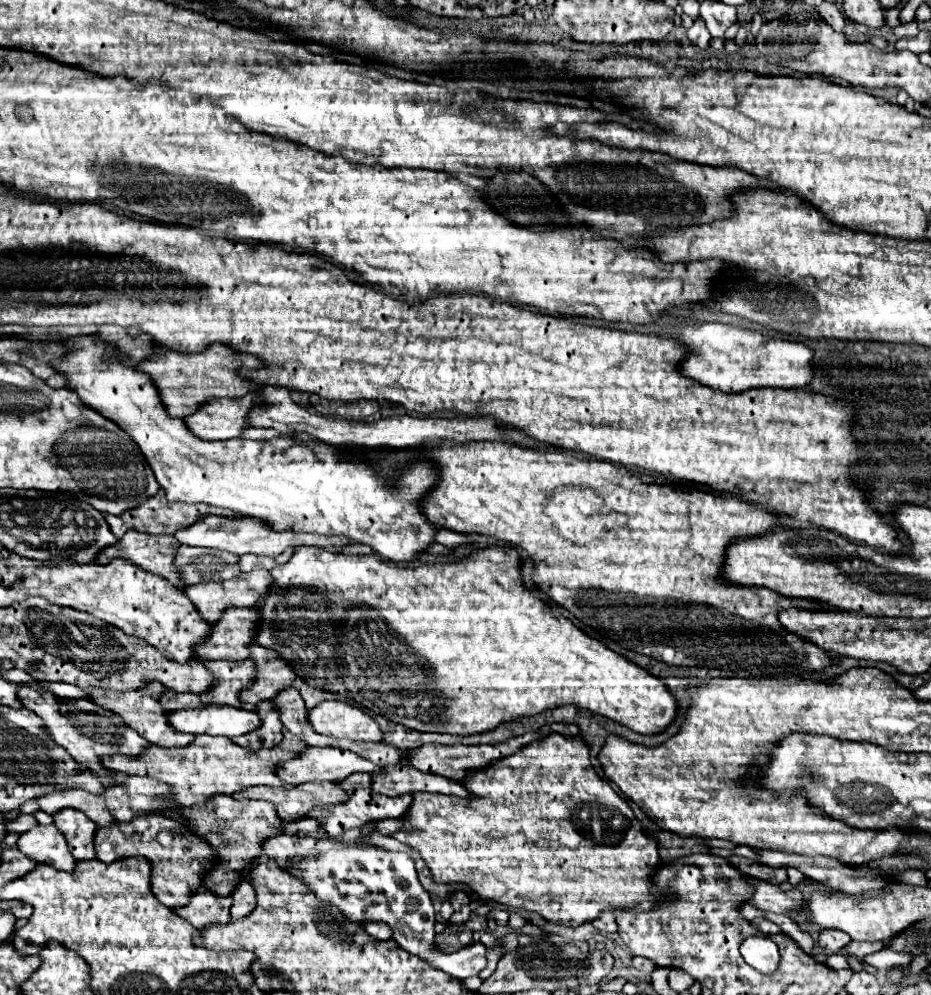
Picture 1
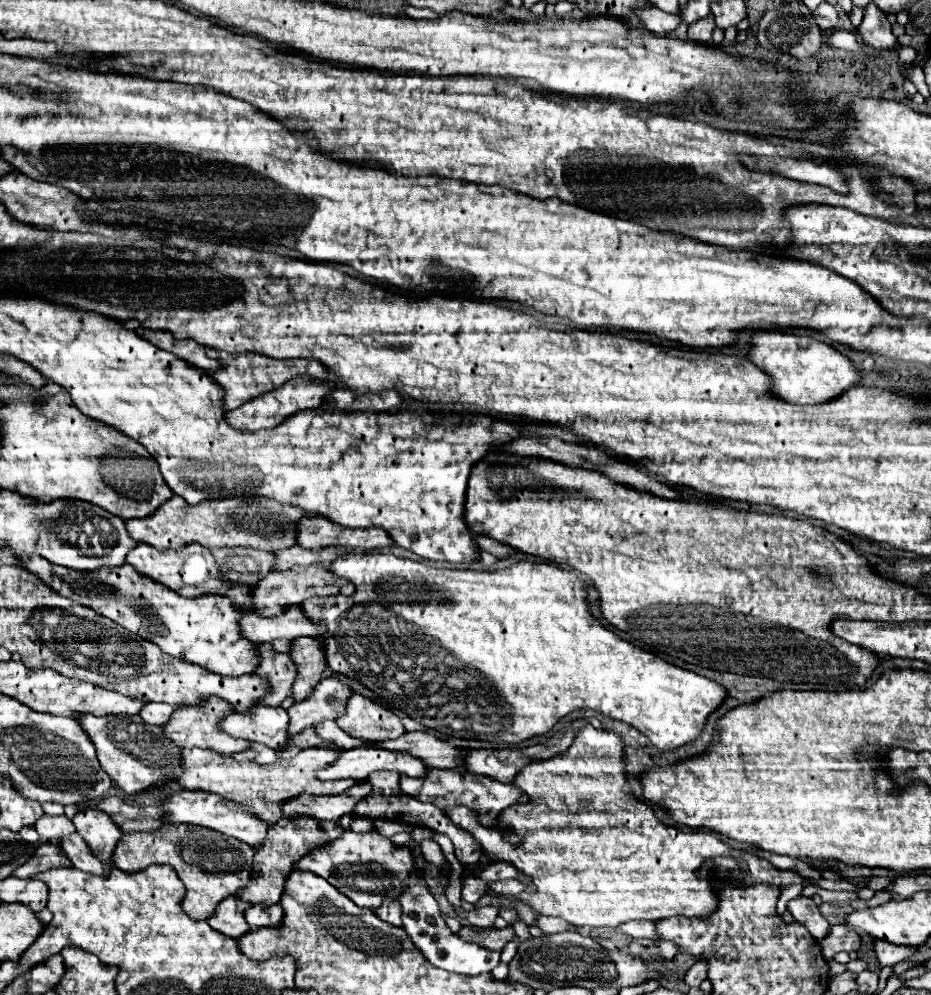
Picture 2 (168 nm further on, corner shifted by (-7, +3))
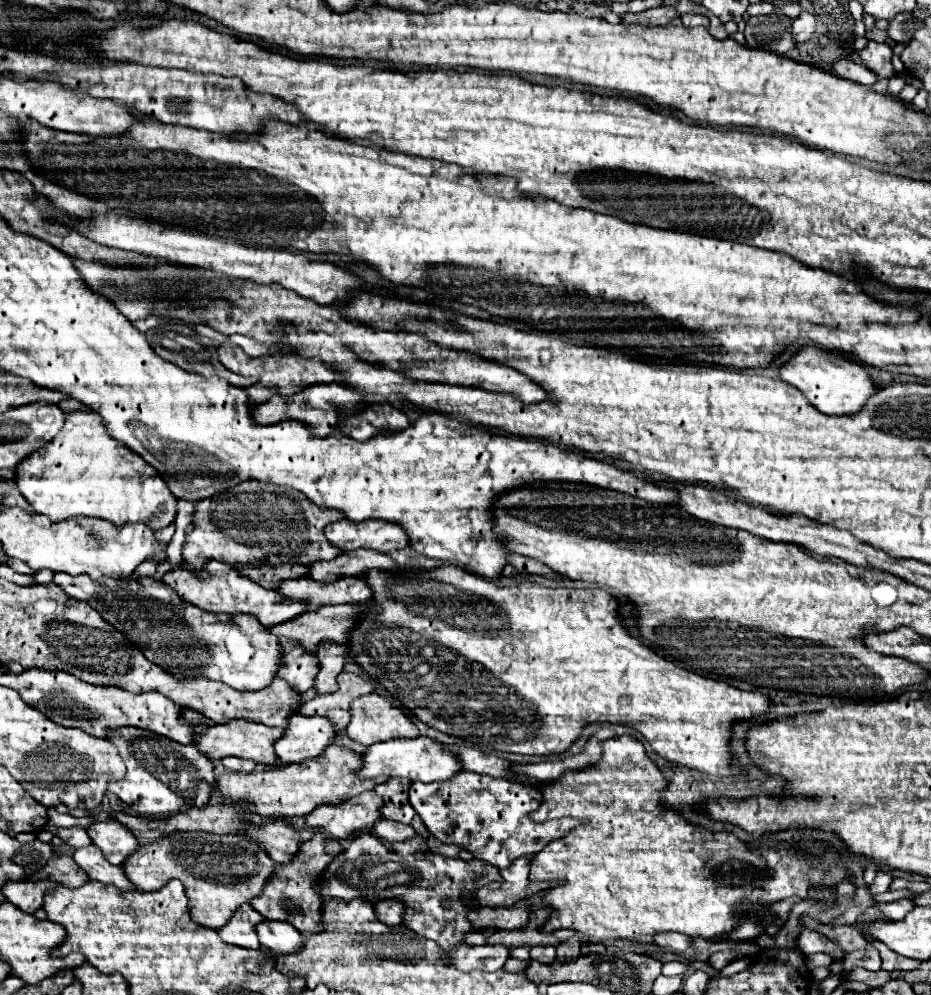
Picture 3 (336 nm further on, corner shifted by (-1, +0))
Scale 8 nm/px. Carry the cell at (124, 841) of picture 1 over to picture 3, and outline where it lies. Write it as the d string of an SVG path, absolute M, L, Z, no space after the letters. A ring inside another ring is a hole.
M206 831L174 833L160 837L156 843L140 845L122 865L128 881L140 891L156 891L168 879L180 879L188 895L192 921L210 929L222 927L242 903L254 899L262 891L274 867L276 863L266 855L266 851L246 837L214 835Z

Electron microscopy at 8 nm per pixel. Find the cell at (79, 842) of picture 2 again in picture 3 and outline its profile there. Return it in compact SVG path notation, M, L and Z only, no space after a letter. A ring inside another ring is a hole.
M86 845L86 847L80 847L76 849L74 853L74 859L76 859L76 865L80 869L86 871L86 875L94 881L100 881L104 885L116 885L118 889L122 891L130 891L134 889L132 883L128 883L122 867L116 867L112 863L108 863L102 855L102 851L96 847L96 845Z

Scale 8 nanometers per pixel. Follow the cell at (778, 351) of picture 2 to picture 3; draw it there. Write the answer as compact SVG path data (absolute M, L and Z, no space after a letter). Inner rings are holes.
M800 347L798 353L794 353L786 363L778 367L778 375L782 381L800 389L808 403L812 403L824 415L858 413L866 399L874 393L874 383L858 361L818 347Z

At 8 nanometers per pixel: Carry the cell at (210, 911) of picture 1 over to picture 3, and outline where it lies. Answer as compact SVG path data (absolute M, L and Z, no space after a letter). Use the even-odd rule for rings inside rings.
M244 903L244 907L240 907L240 911L236 911L236 915L232 915L232 919L228 919L228 923L216 933L220 935L220 939L224 939L224 943L232 943L246 949L260 949L260 941L254 931L254 925L260 921L264 921L264 917L248 903Z

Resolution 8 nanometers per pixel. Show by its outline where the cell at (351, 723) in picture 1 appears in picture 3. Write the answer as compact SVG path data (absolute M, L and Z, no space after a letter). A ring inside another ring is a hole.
M376 693L356 699L350 711L352 721L346 727L346 735L362 745L388 739L414 739L420 735L398 707Z

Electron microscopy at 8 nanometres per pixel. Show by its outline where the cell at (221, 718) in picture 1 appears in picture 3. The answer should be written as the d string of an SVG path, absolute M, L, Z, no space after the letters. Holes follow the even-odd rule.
M294 713L288 717L284 735L274 743L276 757L282 763L300 763L300 759L318 757L338 735L334 725L324 717L304 717Z

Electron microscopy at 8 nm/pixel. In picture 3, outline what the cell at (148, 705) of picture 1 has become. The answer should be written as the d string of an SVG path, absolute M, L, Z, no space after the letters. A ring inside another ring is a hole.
M232 719L228 723L220 723L220 725L210 725L204 731L198 731L194 735L194 747L200 747L200 751L204 751L204 755L208 755L208 759L212 761L220 761L222 757L242 757L242 759L252 759L256 763L266 763L266 765L274 765L276 761L276 753L272 743L282 737L284 729L280 727L268 727L262 723L252 723L252 721L244 721L244 719Z

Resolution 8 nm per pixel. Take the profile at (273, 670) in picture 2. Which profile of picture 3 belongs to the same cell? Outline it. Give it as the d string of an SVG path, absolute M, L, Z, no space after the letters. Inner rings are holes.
M280 639L282 655L280 658L280 667L277 672L279 677L290 683L296 691L304 693L312 687L314 675L318 671L318 661L312 657L312 653L306 653L300 649L300 645L292 639Z

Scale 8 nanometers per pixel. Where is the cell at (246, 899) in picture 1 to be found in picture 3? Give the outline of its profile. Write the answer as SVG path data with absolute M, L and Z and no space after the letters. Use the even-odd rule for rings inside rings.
M264 921L256 925L256 933L260 943L270 949L272 953L278 955L288 955L288 953L296 953L302 947L300 941L300 933L284 923L284 921Z

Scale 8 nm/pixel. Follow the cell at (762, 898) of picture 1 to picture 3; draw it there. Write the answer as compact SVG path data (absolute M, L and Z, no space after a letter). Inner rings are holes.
M802 927L802 933L798 937L798 947L806 955L812 955L812 953L820 953L822 951L822 953L834 957L834 959L840 959L842 957L842 951L840 951L838 945L834 945L824 935L820 935L818 931L808 929L808 927Z

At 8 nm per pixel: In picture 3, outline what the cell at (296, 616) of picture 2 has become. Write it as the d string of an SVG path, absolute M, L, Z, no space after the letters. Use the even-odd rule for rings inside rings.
M320 605L316 611L306 611L300 619L266 627L266 631L276 637L296 639L304 651L314 651L316 645L326 641L344 643L346 631L354 627L352 623L358 617L356 611L360 611L358 605Z

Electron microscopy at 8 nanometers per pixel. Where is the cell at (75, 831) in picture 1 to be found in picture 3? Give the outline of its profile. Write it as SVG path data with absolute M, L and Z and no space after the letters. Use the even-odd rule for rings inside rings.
M114 819L96 821L86 831L88 831L92 843L96 847L100 847L100 851L104 853L104 857L112 865L124 863L124 859L128 855L132 855L138 849L138 845L140 845L136 841L136 837L124 825L120 825Z

